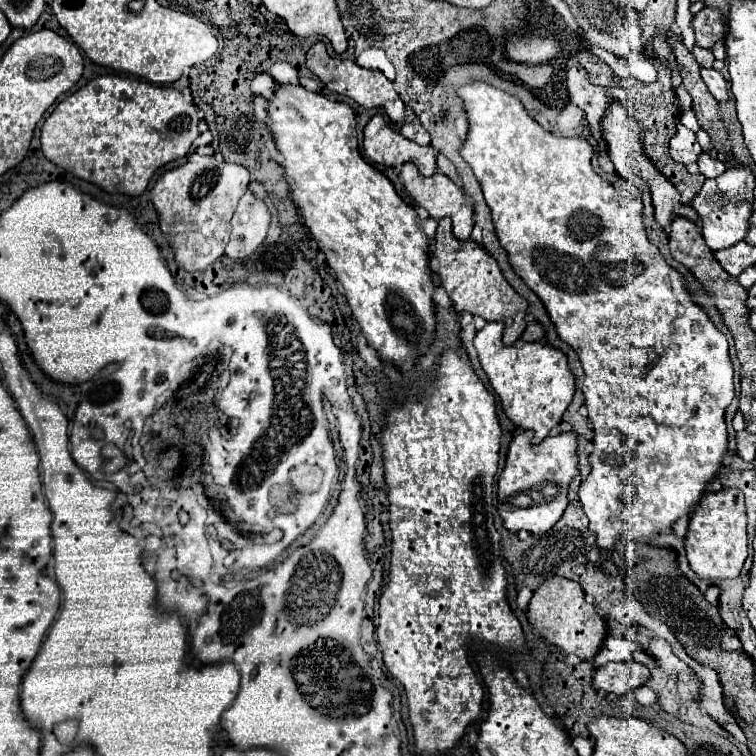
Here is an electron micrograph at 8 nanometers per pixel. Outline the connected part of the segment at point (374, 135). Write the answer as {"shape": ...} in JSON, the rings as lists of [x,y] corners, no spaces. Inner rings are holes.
{"shape":[[[376,113],[368,125],[364,127],[364,153],[380,165],[402,165],[406,161],[414,163],[422,175],[430,177],[436,173],[436,157],[432,153],[432,147],[418,145],[400,133],[396,133],[386,119]]]}

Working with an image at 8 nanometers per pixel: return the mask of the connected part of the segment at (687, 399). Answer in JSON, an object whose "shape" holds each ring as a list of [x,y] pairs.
{"shape":[[[470,83],[466,87],[458,89],[458,95],[464,99],[464,107],[470,121],[468,137],[462,145],[462,157],[472,167],[476,179],[480,181],[484,199],[492,211],[492,221],[496,227],[496,235],[500,239],[500,245],[506,249],[510,263],[514,271],[522,277],[522,281],[542,299],[552,323],[556,325],[556,331],[562,341],[566,341],[580,357],[586,379],[582,385],[582,393],[586,399],[588,417],[592,421],[594,431],[594,451],[590,453],[592,473],[586,481],[582,481],[578,497],[584,507],[584,513],[590,521],[590,531],[596,535],[596,545],[600,549],[612,551],[616,543],[620,541],[620,535],[630,535],[638,539],[652,541],[664,531],[670,531],[672,525],[682,517],[688,515],[694,505],[700,501],[700,497],[706,491],[706,485],[718,475],[722,461],[728,453],[728,433],[726,433],[726,421],[724,411],[732,403],[734,397],[734,383],[732,383],[732,363],[728,355],[728,339],[722,331],[716,329],[712,319],[708,317],[706,309],[700,307],[692,293],[686,287],[686,281],[682,273],[678,273],[674,267],[670,267],[656,245],[650,243],[644,227],[644,205],[642,205],[642,191],[638,185],[632,189],[616,187],[610,181],[602,179],[590,165],[594,149],[588,141],[580,137],[556,137],[550,131],[542,129],[524,109],[524,105],[508,95],[502,89],[496,89],[488,83]]]}

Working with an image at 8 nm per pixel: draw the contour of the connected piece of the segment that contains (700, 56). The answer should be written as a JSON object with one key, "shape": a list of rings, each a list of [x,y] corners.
{"shape":[[[694,45],[692,55],[696,57],[696,61],[698,61],[702,67],[712,67],[712,63],[714,63],[714,55],[712,55],[708,49],[702,49],[702,47],[698,47],[698,45]]]}

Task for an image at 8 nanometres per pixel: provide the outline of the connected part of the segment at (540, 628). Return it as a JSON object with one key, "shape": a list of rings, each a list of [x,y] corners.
{"shape":[[[560,575],[544,579],[544,583],[534,591],[526,609],[526,617],[544,639],[560,647],[564,653],[574,653],[580,659],[596,657],[606,635],[606,621],[598,615],[594,605],[586,603],[586,593],[582,591],[582,585]]]}

